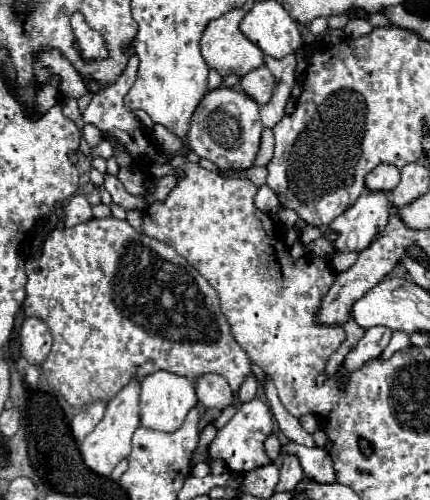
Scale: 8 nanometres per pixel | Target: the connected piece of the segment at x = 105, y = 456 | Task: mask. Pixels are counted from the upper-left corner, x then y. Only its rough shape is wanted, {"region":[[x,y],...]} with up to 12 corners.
{"region":[[139,383],[109,401],[81,443],[83,463],[103,477],[129,455],[139,427]]}

